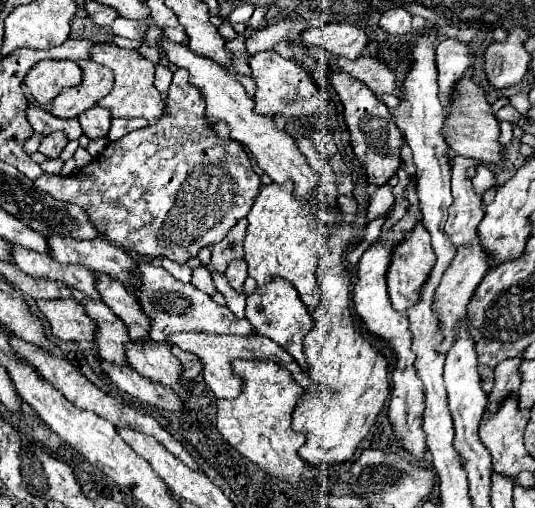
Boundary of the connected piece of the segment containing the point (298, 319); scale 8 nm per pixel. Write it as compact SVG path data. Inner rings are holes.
M277 277L271 283L257 287L251 295L247 295L245 317L249 317L249 321L253 323L253 327L257 329L259 335L265 335L271 341L275 341L277 345L281 345L305 371L305 369L309 369L309 365L305 361L303 339L305 339L305 333L309 333L309 329L313 327L313 317L307 311L309 309L303 305L303 301L299 299L299 293L293 289L293 285L287 283L285 279Z

